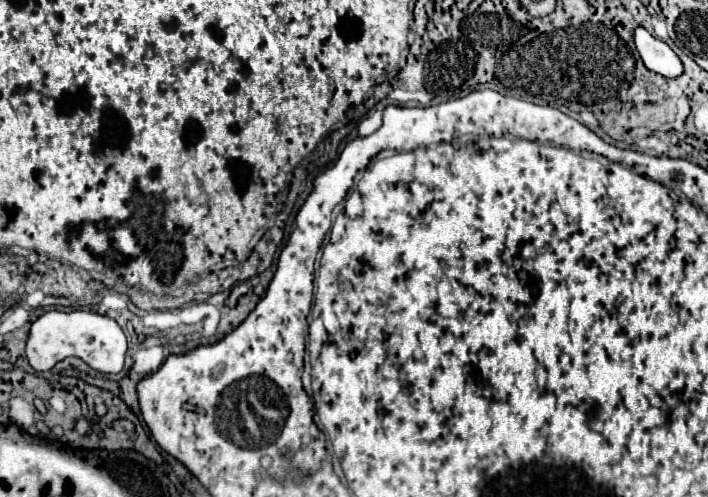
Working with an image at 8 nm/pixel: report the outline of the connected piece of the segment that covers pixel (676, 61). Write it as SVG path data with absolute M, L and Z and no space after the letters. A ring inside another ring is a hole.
M636 27L632 31L632 35L634 35L636 51L638 51L640 59L644 61L646 69L650 69L666 79L674 79L684 73L684 65L682 65L680 57L664 41L652 37L644 27Z

